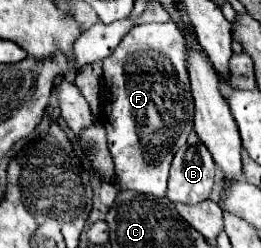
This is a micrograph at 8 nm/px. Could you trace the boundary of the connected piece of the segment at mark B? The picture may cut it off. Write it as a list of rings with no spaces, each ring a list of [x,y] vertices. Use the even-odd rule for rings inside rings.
[[[192,131],[186,145],[174,155],[166,197],[170,201],[192,205],[210,197],[214,181],[216,163],[206,145]]]

